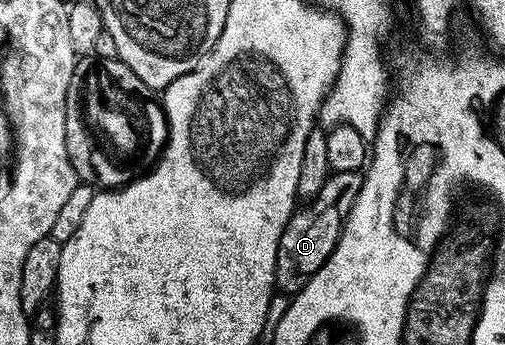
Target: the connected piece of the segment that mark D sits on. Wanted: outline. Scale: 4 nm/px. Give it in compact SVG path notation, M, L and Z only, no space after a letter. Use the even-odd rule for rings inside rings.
M335 172L326 181L316 194L314 200L305 206L299 207L286 223L284 234L280 234L280 246L276 250L276 270L274 282L279 293L293 294L303 286L328 262L332 250L338 245L342 233L342 226L346 215L352 210L356 198L360 194L363 173Z

